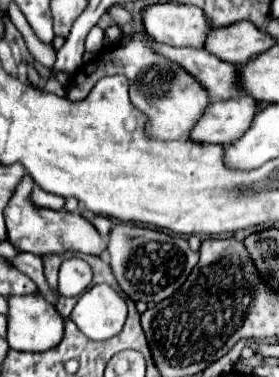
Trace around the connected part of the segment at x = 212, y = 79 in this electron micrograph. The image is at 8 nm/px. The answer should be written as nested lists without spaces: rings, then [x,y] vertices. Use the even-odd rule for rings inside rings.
[[[152,44],[152,48],[196,76],[196,80],[210,92],[212,102],[244,94],[234,80],[234,68],[238,66],[218,60],[218,56],[206,52],[204,48],[174,48],[168,44]]]

